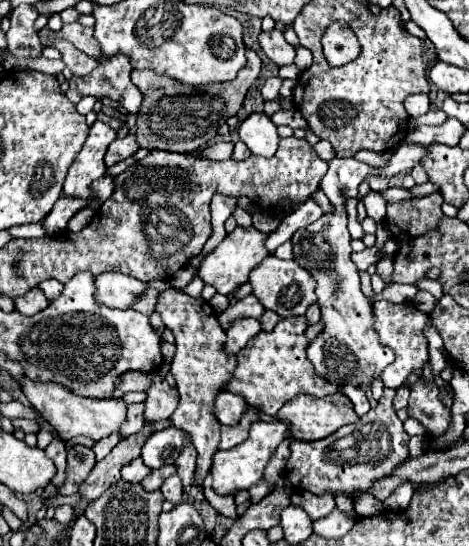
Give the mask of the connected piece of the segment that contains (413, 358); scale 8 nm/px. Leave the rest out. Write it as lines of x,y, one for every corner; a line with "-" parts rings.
374,301
374,311
376,311
376,331
380,335
380,343
390,347
396,355
394,363
388,365
384,369
384,373
380,375
386,387
398,389
400,385
404,385
408,381
408,375
424,369
424,365
428,363
428,339
424,335
424,329
428,325
428,313
418,311
418,307
414,303
388,303
388,301

